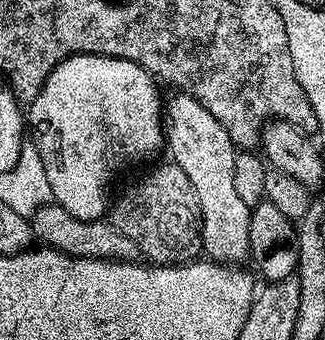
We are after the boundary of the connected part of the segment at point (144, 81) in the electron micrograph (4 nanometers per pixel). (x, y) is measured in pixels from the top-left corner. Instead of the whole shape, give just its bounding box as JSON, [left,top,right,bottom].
[29,54,165,220]

